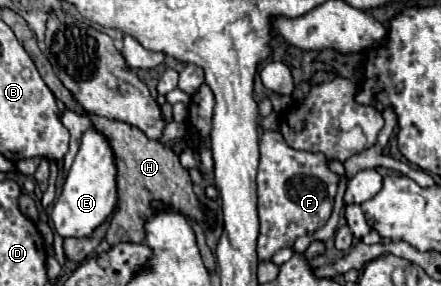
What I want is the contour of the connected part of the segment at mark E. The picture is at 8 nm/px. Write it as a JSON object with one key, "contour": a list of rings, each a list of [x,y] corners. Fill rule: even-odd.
{"contour":[[[90,128],[82,136],[78,156],[66,174],[62,194],[54,202],[54,210],[52,210],[54,230],[62,238],[88,238],[112,214],[114,206],[116,206],[114,156],[108,146],[108,140],[100,132]]]}

